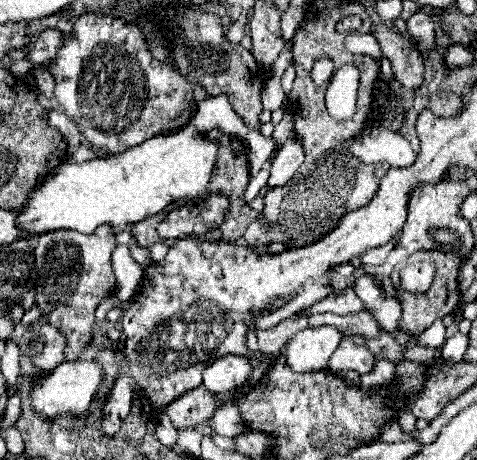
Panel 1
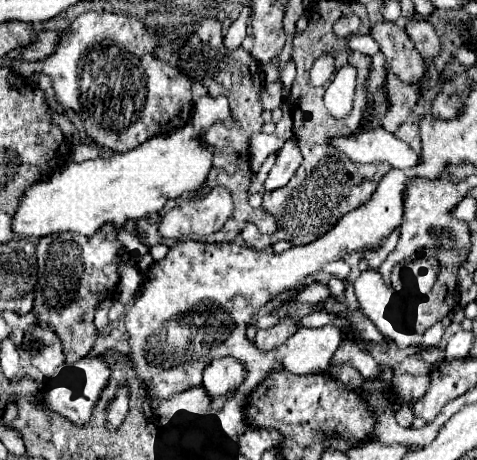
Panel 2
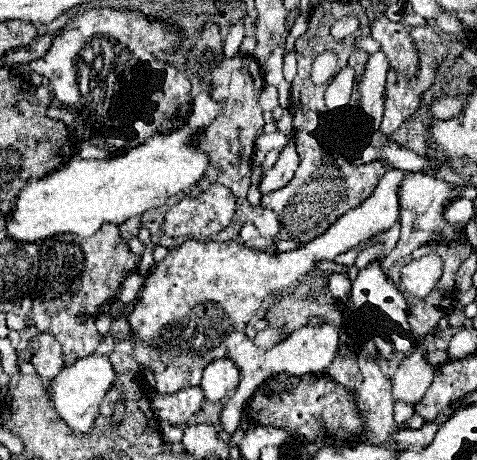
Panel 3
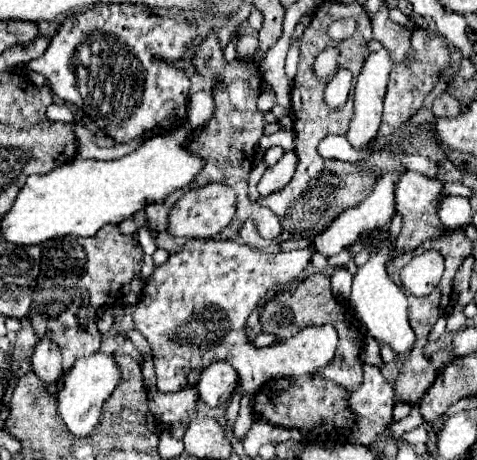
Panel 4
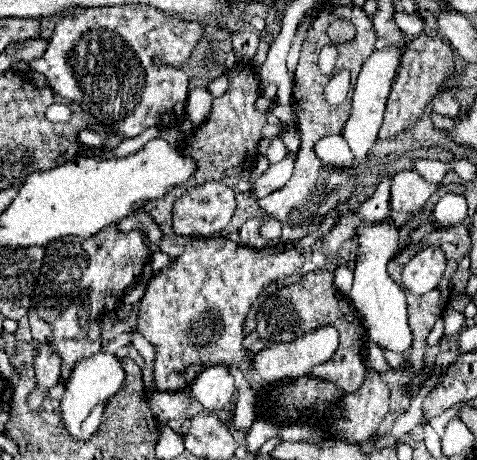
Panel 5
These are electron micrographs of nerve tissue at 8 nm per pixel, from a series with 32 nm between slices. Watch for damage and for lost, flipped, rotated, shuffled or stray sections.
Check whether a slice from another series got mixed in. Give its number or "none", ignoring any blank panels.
none

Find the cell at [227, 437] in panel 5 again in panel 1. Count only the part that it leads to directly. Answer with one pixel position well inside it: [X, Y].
[190, 442]

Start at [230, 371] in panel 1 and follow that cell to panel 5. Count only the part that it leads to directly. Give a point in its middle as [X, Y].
[213, 387]

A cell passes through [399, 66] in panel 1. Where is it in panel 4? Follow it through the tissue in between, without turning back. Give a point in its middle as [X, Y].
[395, 39]

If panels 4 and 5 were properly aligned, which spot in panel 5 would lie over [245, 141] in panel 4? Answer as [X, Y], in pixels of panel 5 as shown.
[245, 141]

